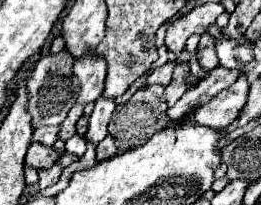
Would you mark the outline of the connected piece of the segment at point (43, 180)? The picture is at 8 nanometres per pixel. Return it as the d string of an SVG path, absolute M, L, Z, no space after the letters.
M55 163L52 167L50 167L50 169L42 169L42 171L40 171L40 181L38 181L38 187L40 187L40 189L46 189L46 187L50 187L50 185L58 183L62 170L63 168L60 163Z

